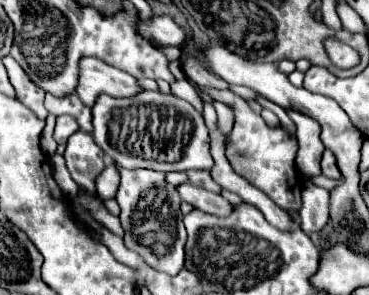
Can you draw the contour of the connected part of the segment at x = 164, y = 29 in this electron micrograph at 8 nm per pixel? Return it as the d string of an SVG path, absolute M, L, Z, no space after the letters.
M153 16L149 20L137 18L137 32L155 46L183 48L189 42L189 34L171 16Z

